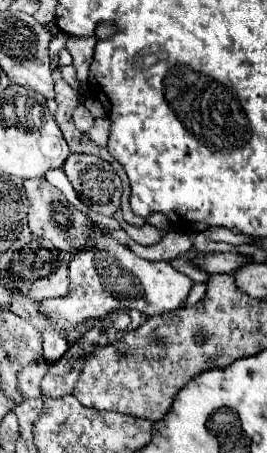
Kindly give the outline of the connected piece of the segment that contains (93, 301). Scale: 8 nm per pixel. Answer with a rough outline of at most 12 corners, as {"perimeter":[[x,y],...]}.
{"perimeter":[[107,234],[71,260],[69,294],[39,302],[57,324],[43,354],[89,316],[183,308],[191,278]]}

